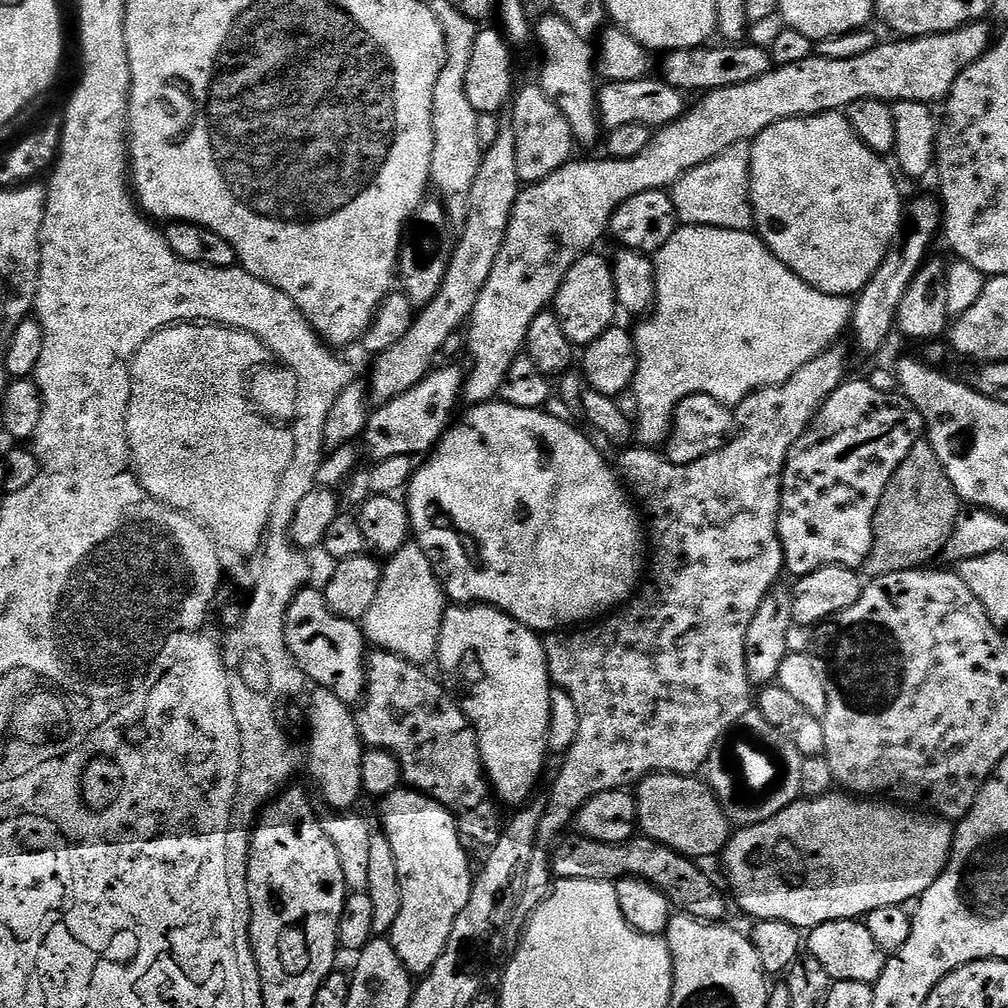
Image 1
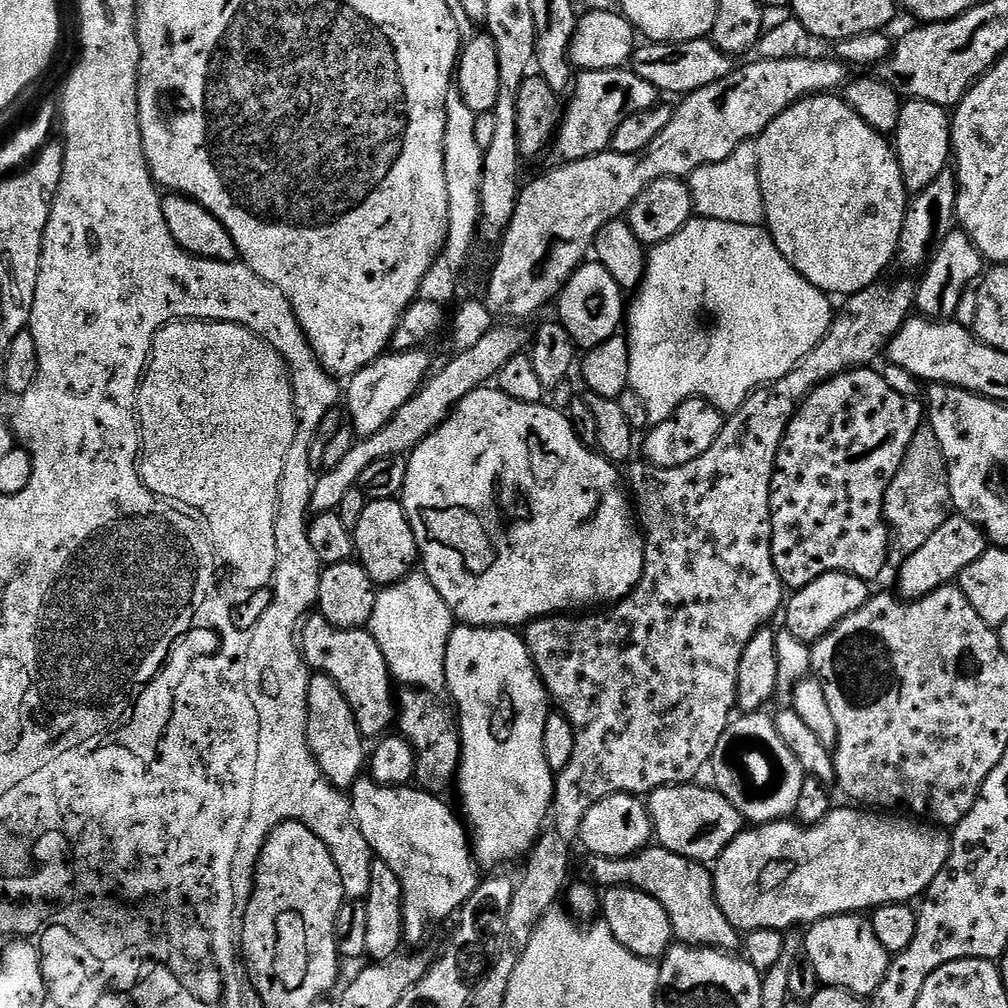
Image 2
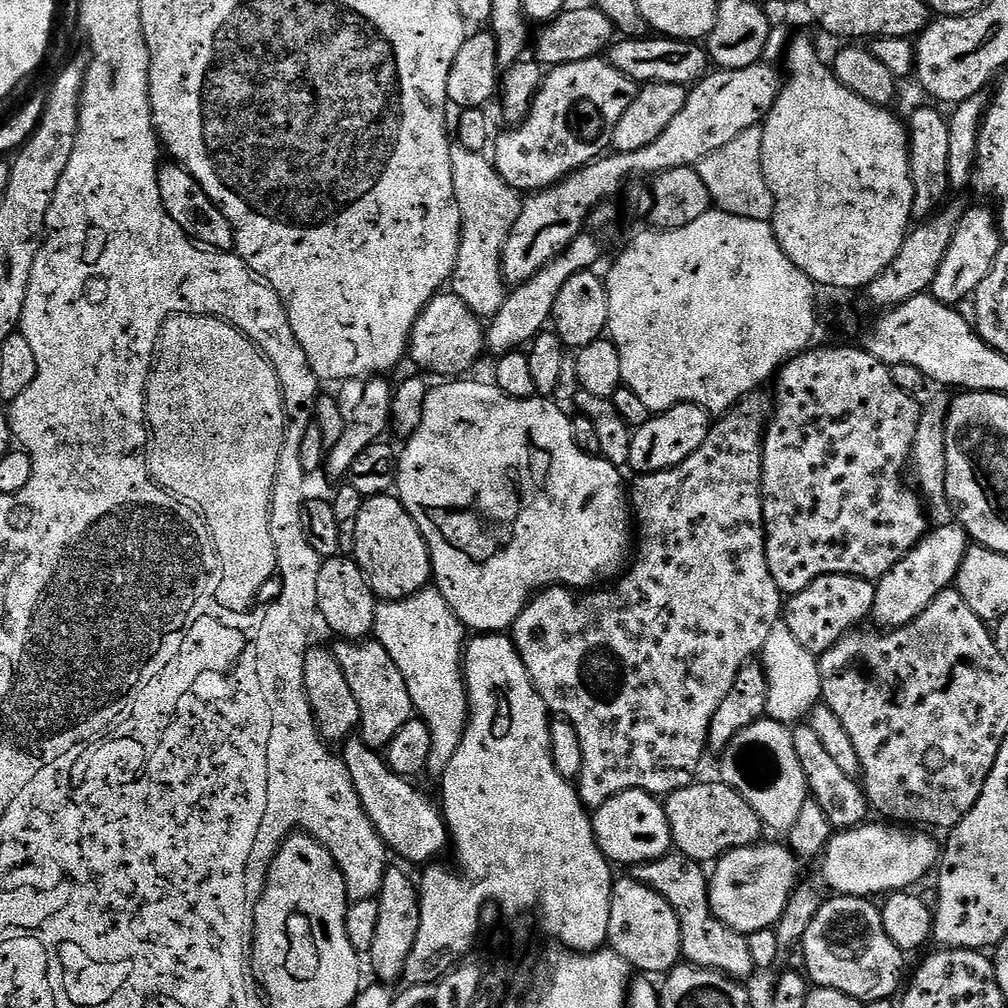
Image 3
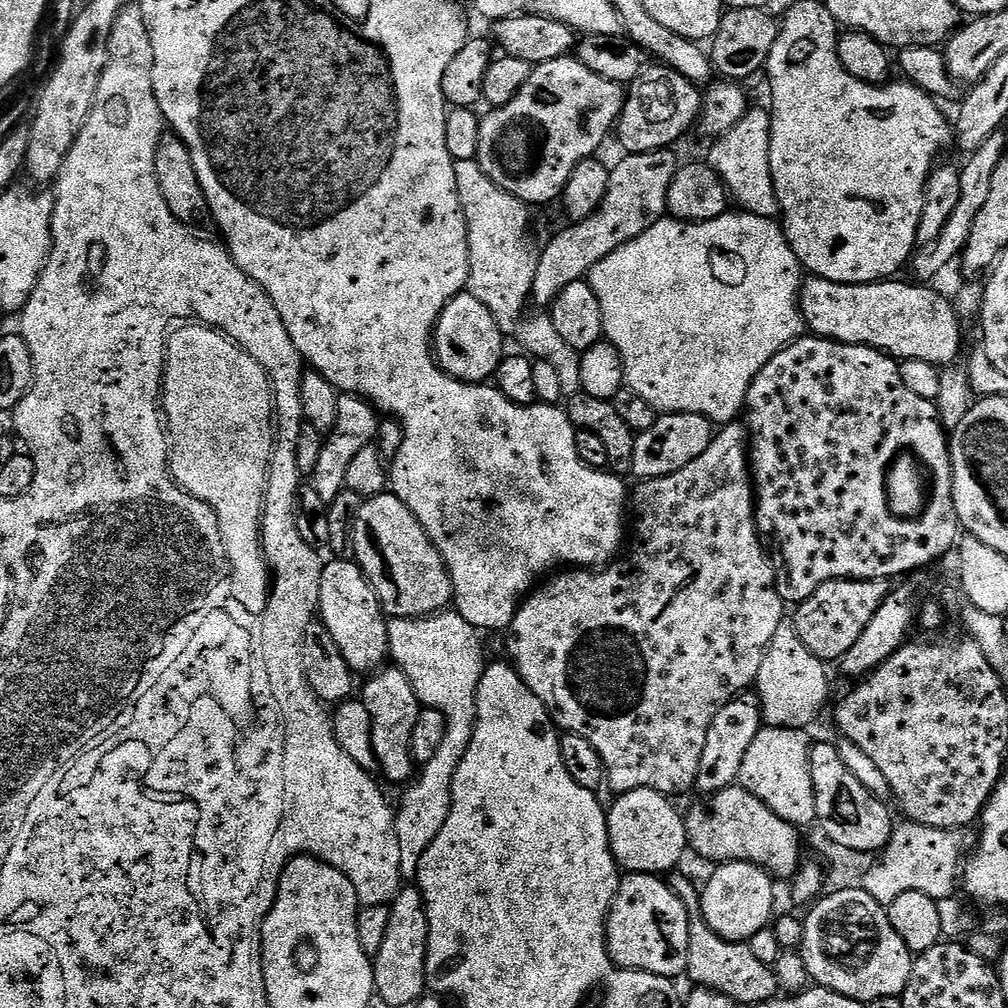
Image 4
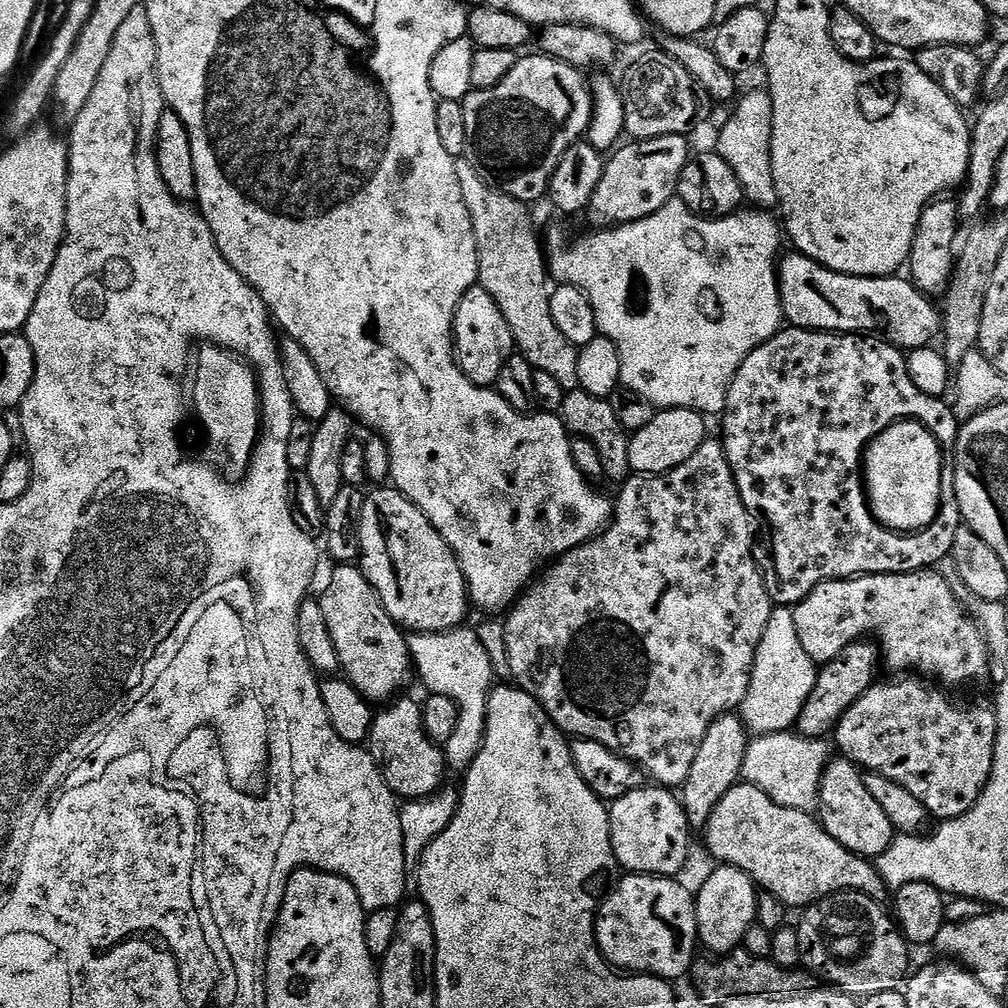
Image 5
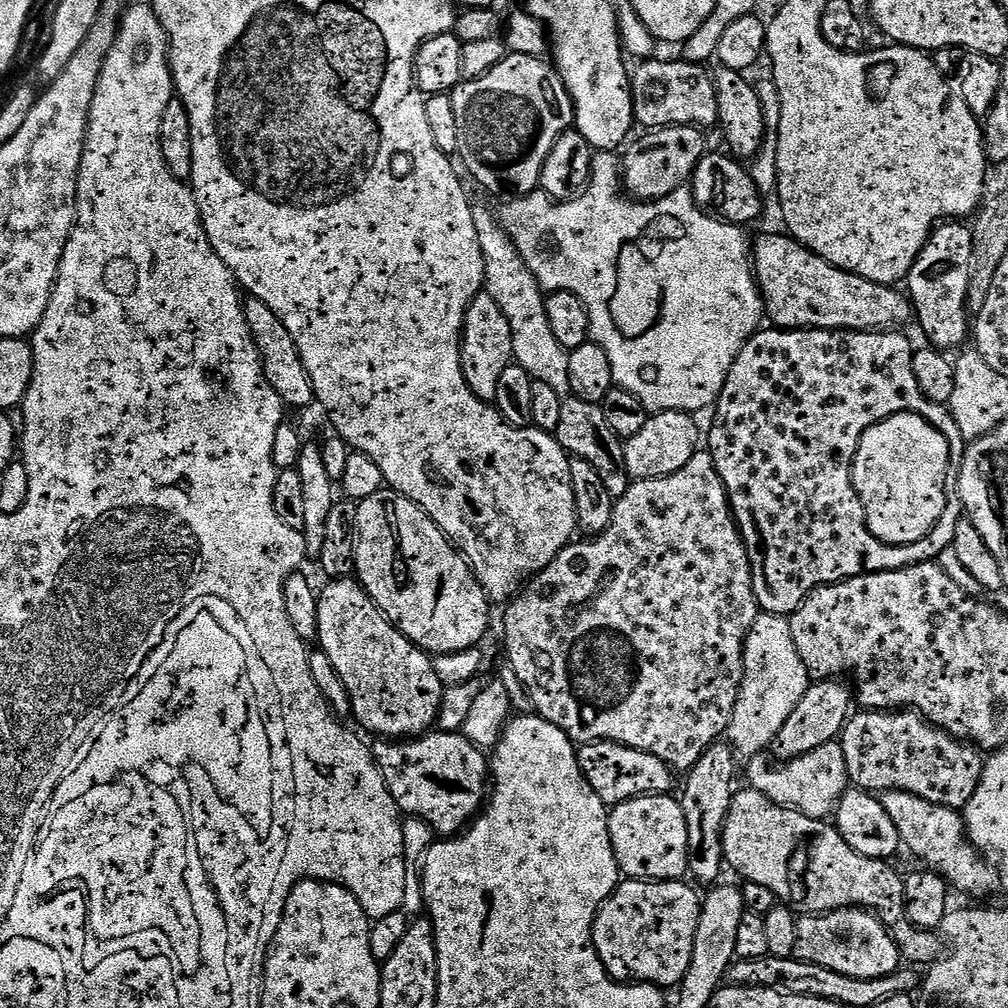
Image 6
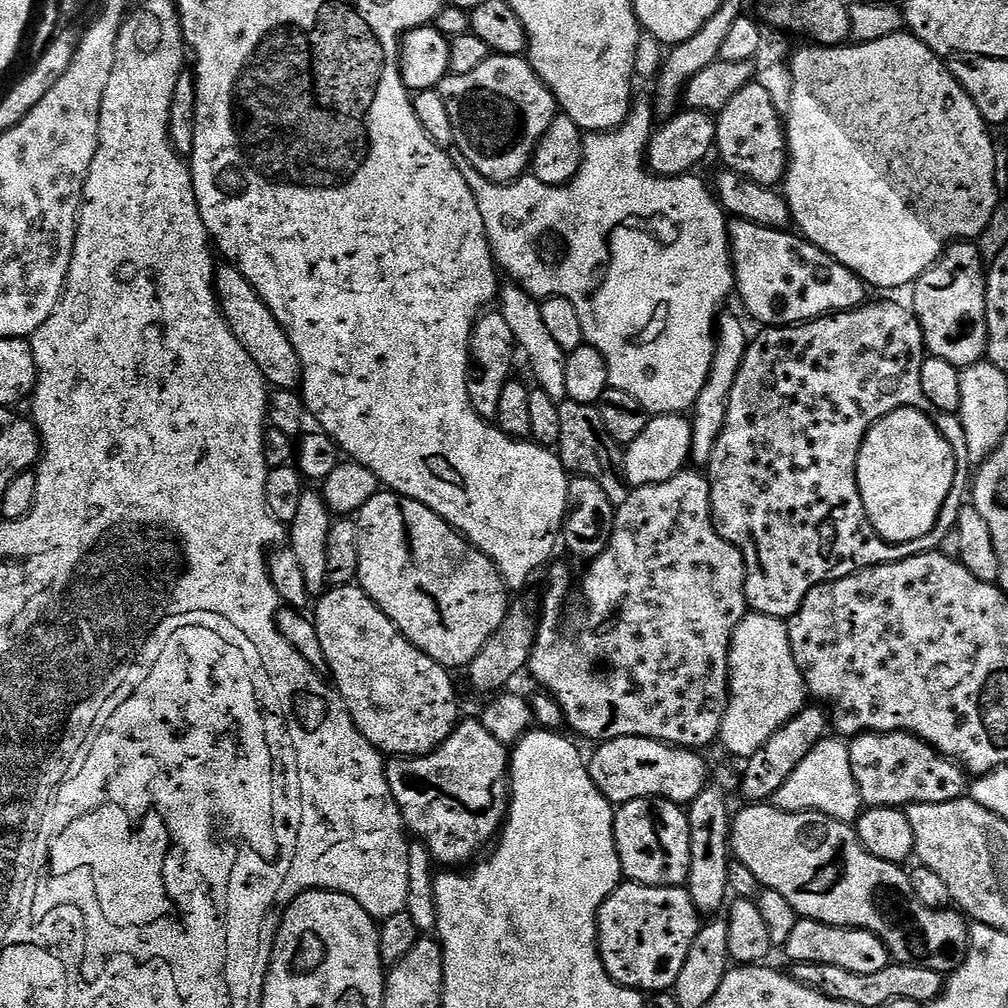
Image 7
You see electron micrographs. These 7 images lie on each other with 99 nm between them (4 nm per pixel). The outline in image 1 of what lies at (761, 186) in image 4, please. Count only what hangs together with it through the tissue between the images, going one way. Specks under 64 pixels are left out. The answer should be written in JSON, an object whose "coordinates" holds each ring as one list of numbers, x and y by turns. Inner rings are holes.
{"coordinates":[[747,143,735,144,724,151,721,156,715,156,710,162,702,162,702,166,694,166,677,184,673,184,670,195,674,202,676,219,681,225,710,226,726,230,753,231,752,195,750,194,750,166,752,165,752,150]]}

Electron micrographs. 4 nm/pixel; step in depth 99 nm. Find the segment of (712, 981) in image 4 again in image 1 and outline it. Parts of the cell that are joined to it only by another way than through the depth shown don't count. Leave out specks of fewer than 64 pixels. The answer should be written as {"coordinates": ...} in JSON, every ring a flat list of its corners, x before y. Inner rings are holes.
{"coordinates":[[568,834,555,845,552,852,552,875,556,880,586,878,615,882,626,876,636,876,640,880,650,882,659,892,666,894,673,909,709,922,723,921,724,915,728,912,728,904,724,901,719,886,696,864,699,863,695,859,647,838,633,838,621,844,611,844,598,842,589,836]]}

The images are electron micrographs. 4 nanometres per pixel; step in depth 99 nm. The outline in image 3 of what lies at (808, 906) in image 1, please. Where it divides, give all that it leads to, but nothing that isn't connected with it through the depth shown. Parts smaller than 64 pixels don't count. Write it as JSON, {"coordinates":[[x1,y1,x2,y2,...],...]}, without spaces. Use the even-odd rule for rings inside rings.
{"coordinates":[[865,822,859,828,837,831,824,849,824,880,833,888,833,893,877,898,880,895,883,897,885,894,903,892,916,886,912,884,918,883,931,868,933,871,937,867,942,852,938,844,936,848,935,842,927,836,927,831,908,831,884,822,872,823],[757,842,748,848,735,848,715,861,708,881,710,906,719,920,726,922,735,932,757,932,771,928,782,918,786,902,801,879,801,861,792,849,780,844]]}

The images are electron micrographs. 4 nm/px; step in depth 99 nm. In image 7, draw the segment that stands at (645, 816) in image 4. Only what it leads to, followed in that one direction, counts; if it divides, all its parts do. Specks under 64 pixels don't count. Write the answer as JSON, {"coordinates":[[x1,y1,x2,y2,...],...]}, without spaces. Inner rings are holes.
{"coordinates":[[649,798,619,805,615,809,615,814,614,834,616,835,616,849,620,855,620,870,631,883,645,884,655,888,679,888,687,885,692,861,690,858,690,826,687,811,681,805,671,804,669,800]]}

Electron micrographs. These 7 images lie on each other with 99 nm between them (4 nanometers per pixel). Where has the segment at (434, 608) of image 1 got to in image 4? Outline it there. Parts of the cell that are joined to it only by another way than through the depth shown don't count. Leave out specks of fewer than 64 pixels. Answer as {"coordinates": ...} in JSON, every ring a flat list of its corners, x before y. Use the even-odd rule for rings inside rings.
{"coordinates":[[455,610,437,612,423,618,388,620,388,655,391,663,406,674,414,694,425,708,438,710,446,722,446,734,438,746,438,754,419,769,418,775,403,789,404,797,396,812,396,837,402,852,400,878,415,881,422,854,438,838,438,830,446,826,452,805,452,783,460,759,472,741,476,725,476,691,486,667,481,633]]}

